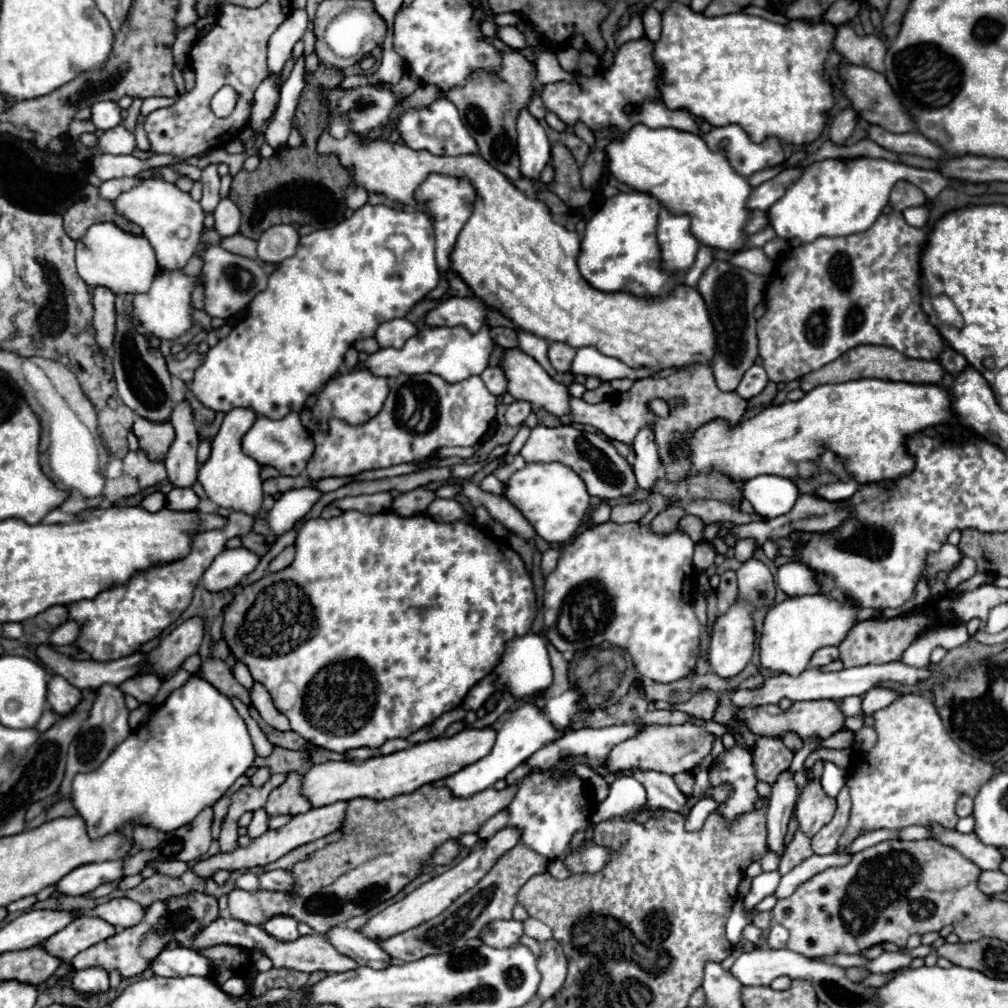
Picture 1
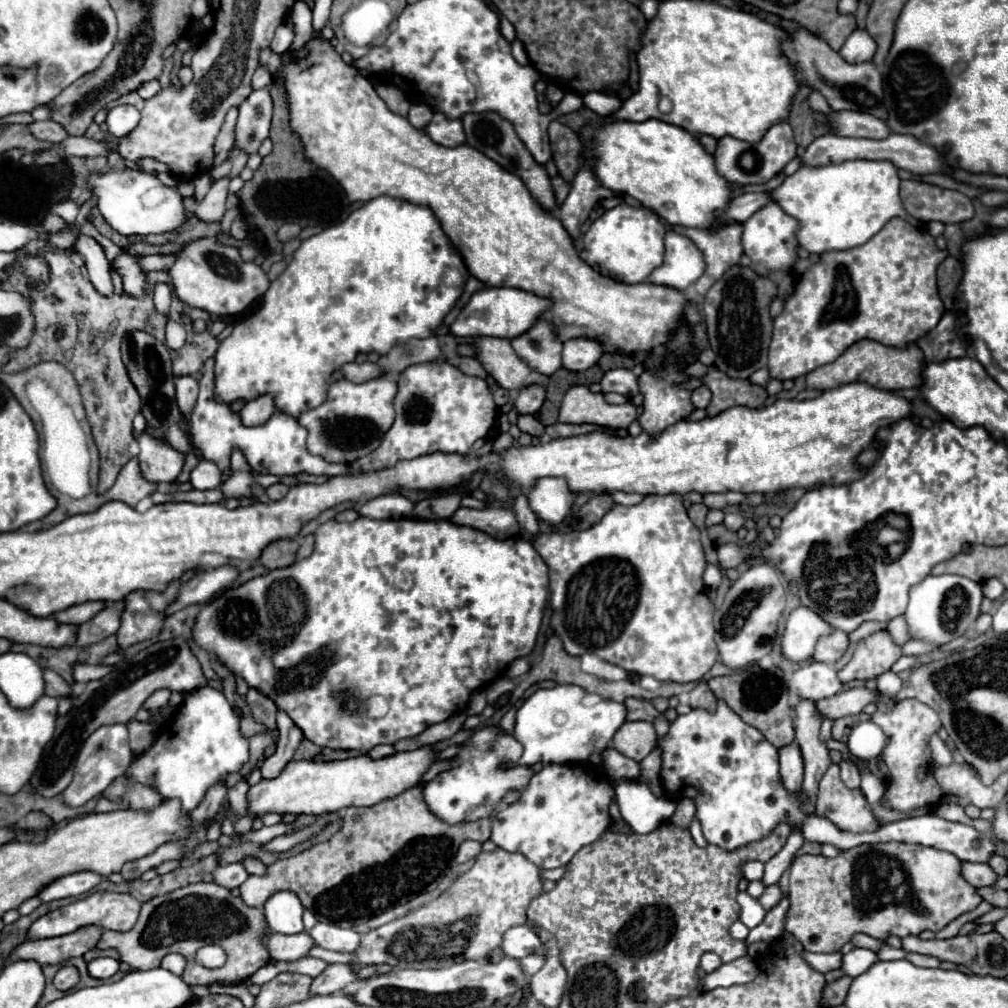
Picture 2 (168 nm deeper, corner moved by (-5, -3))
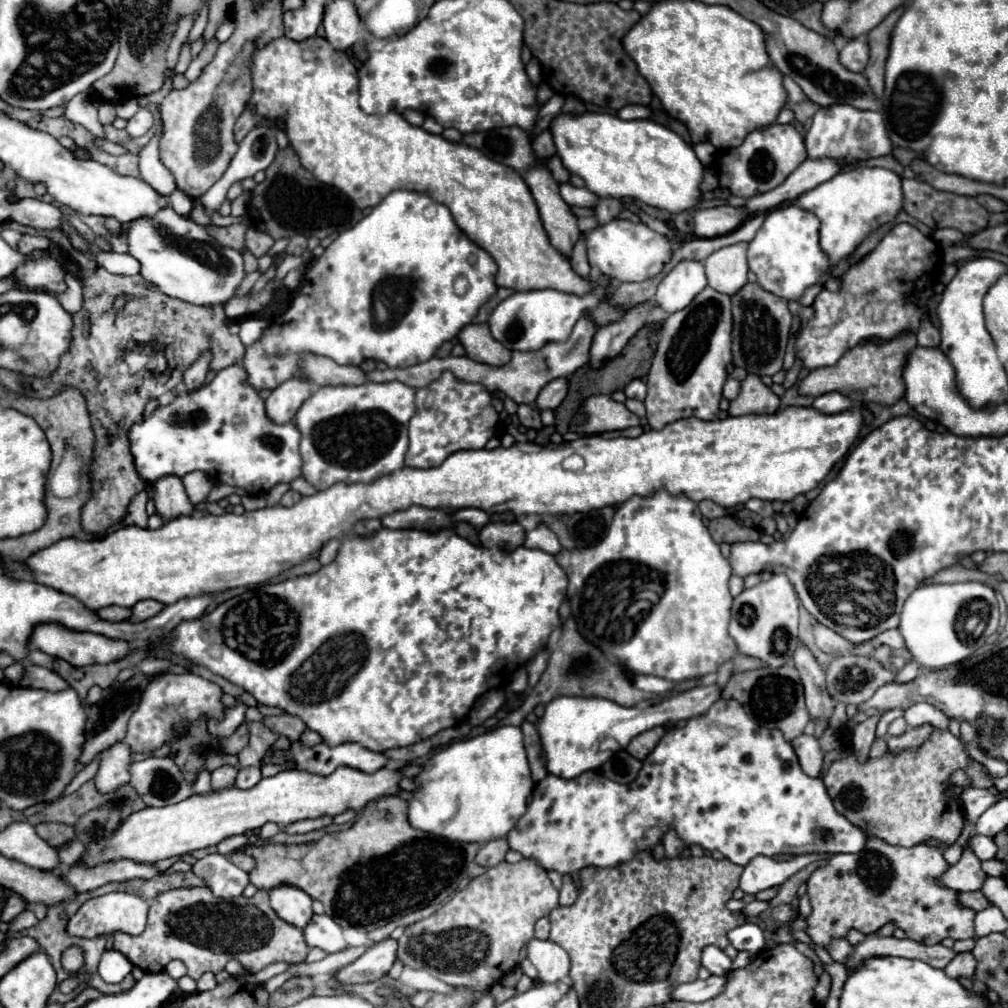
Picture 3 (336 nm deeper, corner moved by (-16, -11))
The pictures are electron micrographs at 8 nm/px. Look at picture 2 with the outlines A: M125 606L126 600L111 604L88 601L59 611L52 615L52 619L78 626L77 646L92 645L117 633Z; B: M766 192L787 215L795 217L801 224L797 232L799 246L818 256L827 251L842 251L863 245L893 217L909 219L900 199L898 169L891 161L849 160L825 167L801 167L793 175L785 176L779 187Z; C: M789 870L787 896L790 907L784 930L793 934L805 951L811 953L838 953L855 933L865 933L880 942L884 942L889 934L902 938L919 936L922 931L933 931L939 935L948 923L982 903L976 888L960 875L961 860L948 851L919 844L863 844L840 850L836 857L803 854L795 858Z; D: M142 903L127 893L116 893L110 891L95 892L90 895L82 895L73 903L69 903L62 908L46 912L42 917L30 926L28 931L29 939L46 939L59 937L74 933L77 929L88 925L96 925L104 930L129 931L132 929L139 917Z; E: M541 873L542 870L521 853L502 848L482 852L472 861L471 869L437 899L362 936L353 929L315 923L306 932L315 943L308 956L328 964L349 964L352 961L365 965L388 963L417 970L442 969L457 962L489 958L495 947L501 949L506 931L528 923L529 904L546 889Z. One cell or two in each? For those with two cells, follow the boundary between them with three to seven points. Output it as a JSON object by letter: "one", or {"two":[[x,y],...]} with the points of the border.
{"A":{"two":[[106,604],[89,620],[77,625]]},"B":"one","C":"one","D":"one","E":{"two":[[360,936],[359,944],[353,952],[331,950],[315,944]]}}

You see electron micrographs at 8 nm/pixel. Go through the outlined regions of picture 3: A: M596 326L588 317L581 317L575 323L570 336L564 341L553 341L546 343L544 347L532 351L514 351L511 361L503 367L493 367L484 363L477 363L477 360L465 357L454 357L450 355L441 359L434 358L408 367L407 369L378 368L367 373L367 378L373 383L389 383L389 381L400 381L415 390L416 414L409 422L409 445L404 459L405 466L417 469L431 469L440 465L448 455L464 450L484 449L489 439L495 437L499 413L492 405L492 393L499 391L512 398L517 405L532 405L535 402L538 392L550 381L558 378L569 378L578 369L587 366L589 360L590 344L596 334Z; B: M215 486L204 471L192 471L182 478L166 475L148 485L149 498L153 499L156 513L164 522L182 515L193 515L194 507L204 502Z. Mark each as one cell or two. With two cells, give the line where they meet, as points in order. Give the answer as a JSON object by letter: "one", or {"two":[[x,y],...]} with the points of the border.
{"A":{"two":[[414,389],[427,384],[444,370],[449,370],[462,380],[479,382],[491,393]]},"B":{"two":[[181,478],[185,493],[195,505]]}}

